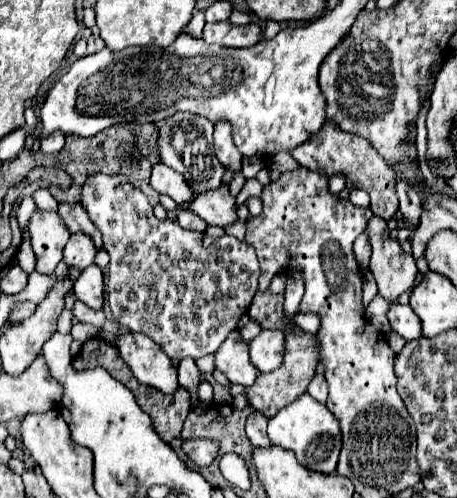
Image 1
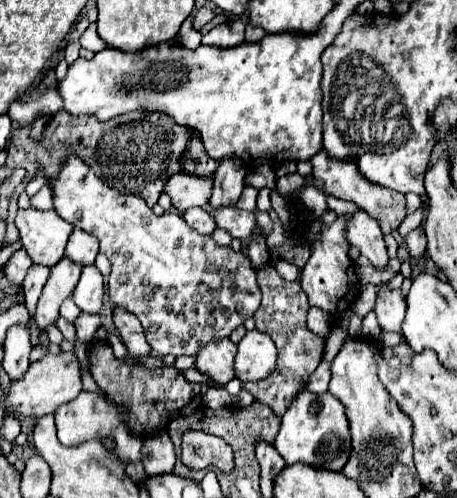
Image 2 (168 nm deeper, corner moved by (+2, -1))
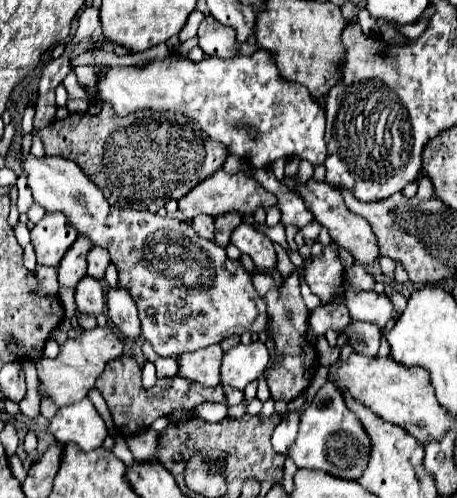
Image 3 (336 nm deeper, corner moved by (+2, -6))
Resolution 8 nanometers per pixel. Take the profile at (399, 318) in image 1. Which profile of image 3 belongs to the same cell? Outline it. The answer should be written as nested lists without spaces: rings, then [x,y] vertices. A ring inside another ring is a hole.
[[[347,288],[347,308],[353,320],[363,320],[363,322],[373,322],[379,328],[383,328],[389,320],[397,320],[399,312],[395,310],[391,298],[383,292],[377,294],[373,290],[353,290]]]

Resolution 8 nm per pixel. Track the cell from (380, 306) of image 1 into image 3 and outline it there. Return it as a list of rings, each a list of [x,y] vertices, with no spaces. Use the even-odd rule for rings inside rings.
[[[351,322],[345,328],[345,334],[347,334],[349,342],[353,344],[355,352],[367,354],[367,356],[375,356],[377,354],[379,342],[381,342],[379,326],[369,324],[369,322]]]

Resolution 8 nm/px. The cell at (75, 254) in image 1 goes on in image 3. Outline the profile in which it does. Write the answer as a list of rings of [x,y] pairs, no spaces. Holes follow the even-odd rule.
[[[93,246],[91,250],[89,250],[89,254],[87,254],[87,274],[91,276],[91,278],[97,278],[97,280],[101,280],[103,278],[103,274],[105,274],[105,268],[109,266],[109,254],[107,254],[107,250],[103,250],[103,248],[99,248],[99,246]]]

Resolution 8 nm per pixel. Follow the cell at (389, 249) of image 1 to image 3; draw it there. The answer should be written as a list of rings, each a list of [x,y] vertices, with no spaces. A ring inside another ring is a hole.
[[[293,178],[287,182],[287,186],[289,186],[289,188],[295,188],[295,190],[301,194],[301,198],[305,200],[307,208],[313,212],[313,216],[317,218],[317,222],[323,224],[325,228],[329,228],[333,242],[339,244],[341,248],[349,250],[351,256],[353,256],[359,264],[371,264],[371,262],[377,260],[377,256],[379,256],[379,246],[377,246],[377,238],[375,238],[375,234],[373,234],[369,222],[363,220],[363,218],[359,218],[359,216],[353,214],[351,210],[347,210],[345,202],[343,202],[343,196],[339,194],[337,188],[333,188],[333,186],[327,184],[327,182],[315,182],[315,180],[309,180],[305,186],[295,186],[295,180],[293,180]]]

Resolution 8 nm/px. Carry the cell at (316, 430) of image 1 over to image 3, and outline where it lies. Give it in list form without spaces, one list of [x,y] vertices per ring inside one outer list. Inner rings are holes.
[[[331,374],[327,378],[327,384],[315,394],[309,408],[301,414],[297,440],[289,446],[287,454],[297,468],[323,470],[331,476],[345,480],[357,480],[367,468],[369,438],[365,430],[359,426],[359,420],[347,410],[343,396],[333,384]]]

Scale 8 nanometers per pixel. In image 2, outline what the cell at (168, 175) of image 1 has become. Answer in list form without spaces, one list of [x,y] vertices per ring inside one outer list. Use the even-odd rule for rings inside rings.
[[[177,173],[167,181],[165,193],[171,197],[173,207],[183,213],[191,207],[207,205],[211,199],[211,185],[213,185],[213,177]]]

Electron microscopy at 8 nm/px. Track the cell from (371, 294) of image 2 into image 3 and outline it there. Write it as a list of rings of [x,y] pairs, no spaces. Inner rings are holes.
[[[320,336],[316,343],[316,350],[319,353],[319,363],[332,365],[340,357],[340,348],[331,346],[325,336]]]

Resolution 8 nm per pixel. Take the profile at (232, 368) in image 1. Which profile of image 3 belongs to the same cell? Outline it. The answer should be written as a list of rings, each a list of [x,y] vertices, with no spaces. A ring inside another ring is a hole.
[[[219,344],[183,354],[179,362],[179,376],[197,382],[201,386],[219,386],[221,384],[221,362],[223,350]]]

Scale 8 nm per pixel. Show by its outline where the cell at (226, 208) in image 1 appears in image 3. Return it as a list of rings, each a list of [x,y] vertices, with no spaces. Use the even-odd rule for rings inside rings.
[[[241,222],[231,234],[231,244],[235,244],[243,254],[251,256],[257,270],[275,270],[277,256],[273,242],[265,234],[257,232],[253,226]]]

